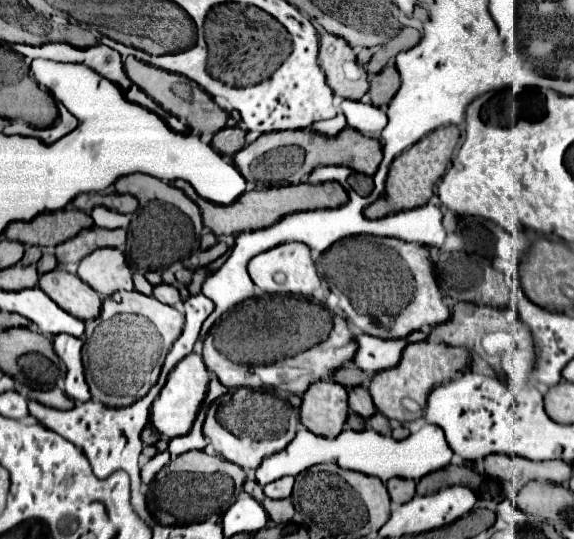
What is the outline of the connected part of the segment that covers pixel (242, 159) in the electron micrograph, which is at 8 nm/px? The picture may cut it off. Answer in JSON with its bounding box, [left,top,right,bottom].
[233,128,383,184]

